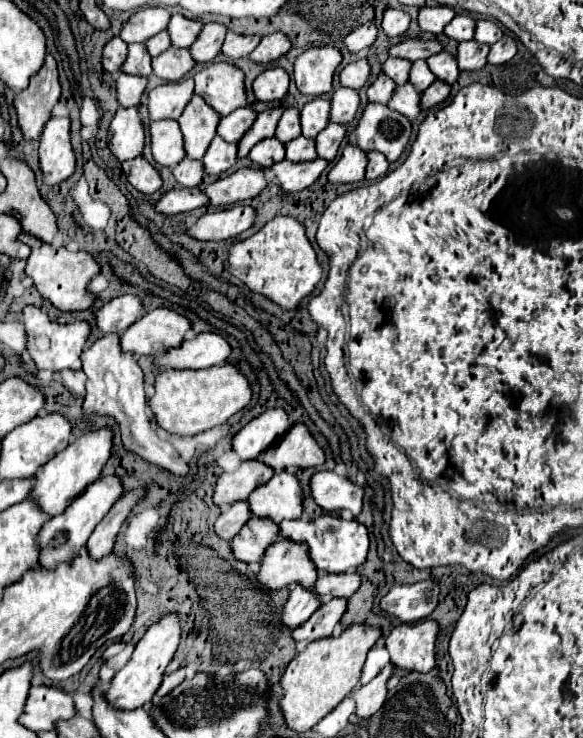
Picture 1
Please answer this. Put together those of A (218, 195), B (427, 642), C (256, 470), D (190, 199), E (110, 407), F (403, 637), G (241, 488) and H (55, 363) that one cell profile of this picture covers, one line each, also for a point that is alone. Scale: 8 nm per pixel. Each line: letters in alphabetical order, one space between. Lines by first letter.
A
B F
C G
D
E
H

